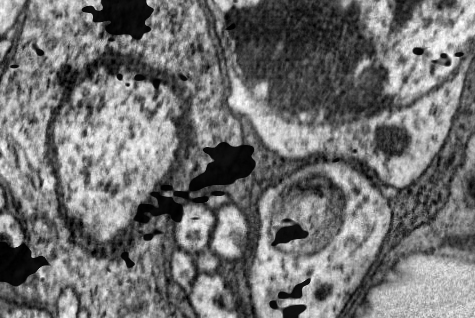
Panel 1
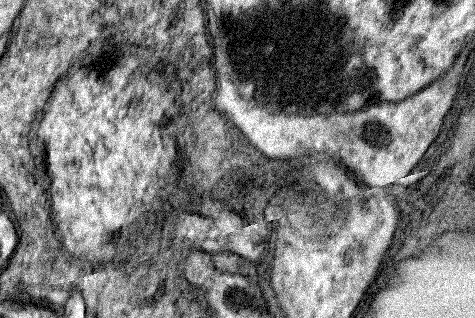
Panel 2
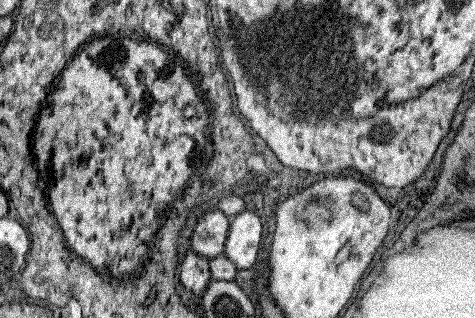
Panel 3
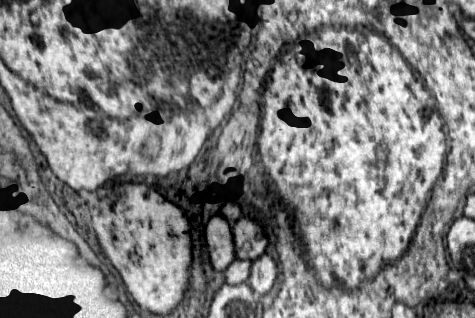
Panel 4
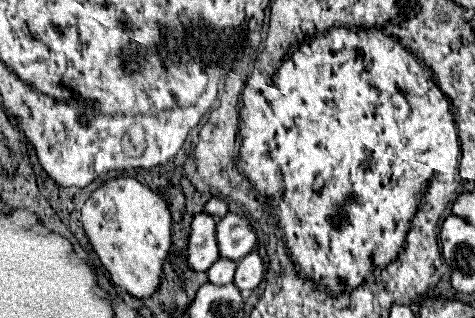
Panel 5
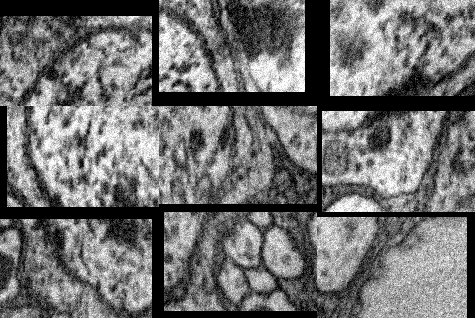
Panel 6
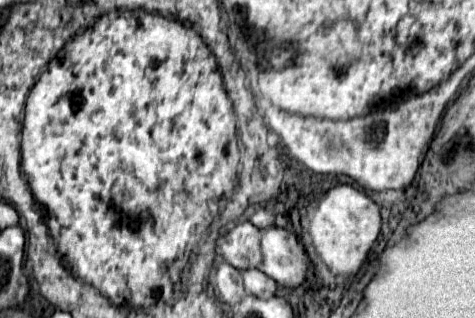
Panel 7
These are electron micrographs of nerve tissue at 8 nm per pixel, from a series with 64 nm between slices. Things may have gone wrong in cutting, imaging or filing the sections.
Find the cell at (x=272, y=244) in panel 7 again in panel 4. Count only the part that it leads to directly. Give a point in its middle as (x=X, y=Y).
(x=218, y=233)

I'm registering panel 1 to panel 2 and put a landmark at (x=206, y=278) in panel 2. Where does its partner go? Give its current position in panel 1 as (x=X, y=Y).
(x=197, y=283)

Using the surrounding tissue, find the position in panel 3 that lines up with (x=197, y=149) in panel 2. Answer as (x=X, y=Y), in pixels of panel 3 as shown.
(x=214, y=147)

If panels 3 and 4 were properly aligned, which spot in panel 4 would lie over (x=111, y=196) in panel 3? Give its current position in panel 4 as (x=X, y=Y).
(x=358, y=194)

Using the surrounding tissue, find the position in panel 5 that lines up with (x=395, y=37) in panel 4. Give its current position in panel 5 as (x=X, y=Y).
(x=407, y=44)

